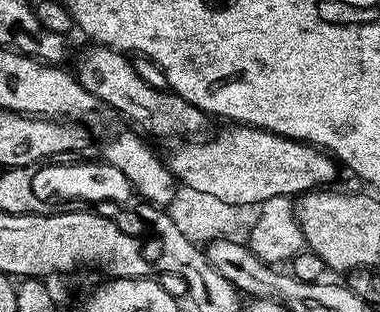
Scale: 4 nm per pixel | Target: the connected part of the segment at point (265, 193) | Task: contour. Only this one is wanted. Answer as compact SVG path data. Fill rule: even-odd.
M230 124L214 141L210 139L189 139L167 157L170 173L182 186L204 194L213 195L225 203L262 204L272 197L296 198L302 193L308 193L314 189L329 187L338 180L337 169L339 165L324 149L310 145L308 141L296 141L290 137L284 137L278 133L272 133L266 129L257 129L253 125Z

